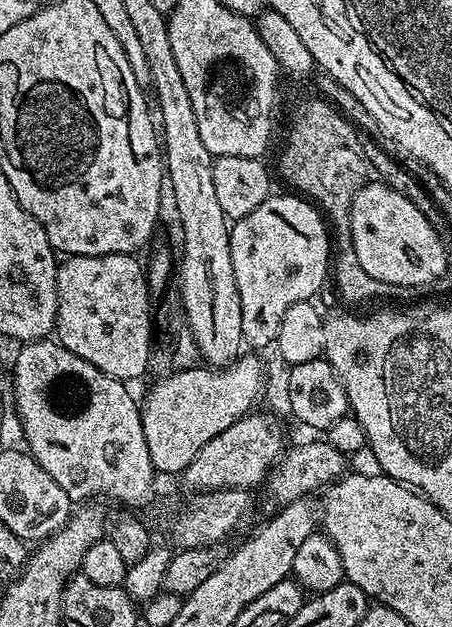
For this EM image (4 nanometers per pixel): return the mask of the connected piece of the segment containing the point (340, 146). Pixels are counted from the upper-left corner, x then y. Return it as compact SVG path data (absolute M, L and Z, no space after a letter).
M306 98L291 112L290 127L278 154L279 176L291 186L291 191L319 207L325 221L332 227L332 286L334 282L339 296L350 308L362 308L365 302L396 294L395 287L368 276L368 272L360 268L356 248L352 248L350 201L354 193L372 178L370 165L368 160L364 160L364 152L360 148L361 143L360 134L354 131L353 124L336 107L329 106L322 98Z

